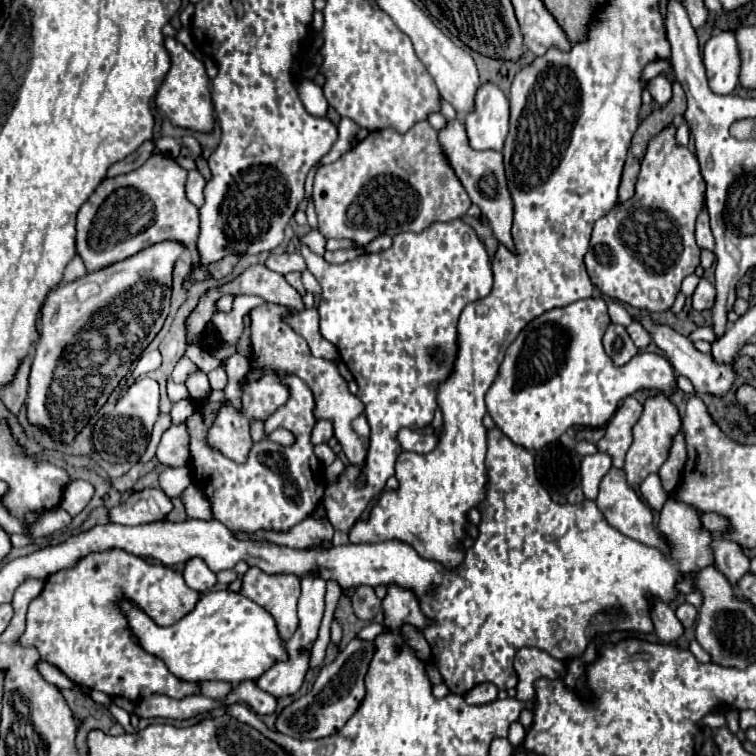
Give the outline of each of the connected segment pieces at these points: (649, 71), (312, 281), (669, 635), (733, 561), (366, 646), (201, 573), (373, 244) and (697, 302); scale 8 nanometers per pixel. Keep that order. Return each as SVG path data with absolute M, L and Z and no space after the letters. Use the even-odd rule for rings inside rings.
M656 60L649 63L642 72L642 79L649 82L659 74L666 74L670 70L670 62L667 60Z
M304 271L304 273L302 273L302 283L304 283L306 291L314 293L314 297L318 297L318 295L322 293L322 289L320 289L320 283L316 281L316 277L314 277L310 271Z
M660 601L654 603L652 621L654 621L654 627L656 627L656 635L664 643L676 643L684 635L682 623L676 619L674 609L666 603L660 603Z
M722 537L716 539L716 547L712 547L712 551L716 555L718 571L726 575L732 587L736 587L736 583L750 571L748 557L740 551L740 547L736 547L736 543L724 543Z
M354 637L330 665L322 667L320 675L314 681L312 691L300 697L298 701L294 701L278 715L276 729L296 739L322 739L338 733L346 725L346 721L356 713L360 701L366 695L364 677L374 653L376 653L374 641L364 641ZM298 713L300 713L300 731L298 731Z
M190 559L184 569L186 585L198 593L206 593L216 585L216 575L208 569L208 565L202 559Z
M380 235L380 237L376 237L376 239L372 239L366 247L364 247L364 251L368 251L368 253L378 253L378 251L384 251L384 249L388 249L392 245L392 239L388 237L388 235Z
M700 279L696 291L692 293L692 307L696 311L706 311L708 307L712 307L714 299L716 299L714 285L710 281L706 281L706 279Z

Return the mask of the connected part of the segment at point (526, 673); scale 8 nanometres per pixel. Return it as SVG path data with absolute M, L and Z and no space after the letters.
M524 647L518 651L514 659L514 669L518 675L518 699L528 701L534 697L534 683L542 677L546 679L562 679L566 677L566 663L552 659L546 651Z

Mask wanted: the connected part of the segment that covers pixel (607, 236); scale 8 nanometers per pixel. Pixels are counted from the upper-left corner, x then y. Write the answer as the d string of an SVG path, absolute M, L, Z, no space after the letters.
M668 125L660 135L656 135L648 153L642 161L642 171L636 183L636 195L626 203L618 203L606 217L598 219L594 225L590 249L584 257L586 271L592 283L608 297L620 299L636 309L654 313L668 311L680 291L680 283L686 275L692 275L700 265L700 247L694 239L694 223L700 207L704 207L704 191L706 183L700 175L700 167L696 157L686 149L676 145L676 127Z

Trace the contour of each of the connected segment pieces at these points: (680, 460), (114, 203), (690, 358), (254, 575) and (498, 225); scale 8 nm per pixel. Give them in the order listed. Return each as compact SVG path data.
M678 433L674 437L672 449L670 449L670 457L668 461L662 465L662 469L658 471L662 487L666 493L672 493L680 481L680 471L684 467L684 437Z
M152 155L142 167L116 179L104 179L92 197L80 207L76 221L76 251L84 259L88 271L104 269L112 263L124 261L138 251L156 245L160 241L178 241L192 253L192 265L200 265L200 255L196 249L198 241L198 209L186 197L186 169L180 167L172 157Z
M650 315L638 317L636 321L642 323L642 327L650 333L652 341L654 341L656 347L666 355L666 359L668 359L670 365L676 369L676 373L678 373L678 375L684 375L684 377L688 377L688 379L692 381L696 393L708 393L708 395L724 397L724 395L734 387L734 381L736 381L734 363L736 363L736 359L740 357L740 353L734 357L732 363L718 363L712 355L704 355L704 353L700 353L688 337L676 333L676 331L674 331L672 327L668 327L668 325L660 325L660 323L652 321Z
M252 567L252 571L246 571L244 575L240 593L264 607L276 619L284 641L292 637L298 623L296 603L300 597L300 579L296 579L296 575L264 575L264 571Z
M460 119L448 121L448 127L438 133L440 143L444 143L444 151L448 151L448 161L452 163L460 183L464 185L466 193L470 195L472 203L480 207L482 215L490 223L496 239L510 251L514 251L514 241L510 235L512 229L512 215L514 215L514 203L512 195L508 191L506 175L504 175L504 163L502 163L502 153L500 151L472 151L468 147L468 137L464 135L464 125Z

